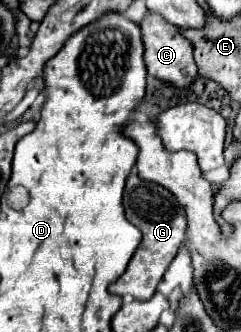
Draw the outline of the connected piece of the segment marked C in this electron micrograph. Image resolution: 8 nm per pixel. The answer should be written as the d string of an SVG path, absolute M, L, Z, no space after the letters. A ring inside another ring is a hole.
M148 17L148 21L140 21L140 29L144 33L144 59L148 73L164 83L168 83L174 89L186 89L194 83L196 79L196 63L192 57L192 45L184 35L180 33L178 27L172 27L166 19L160 17Z

